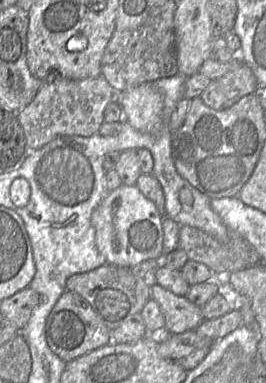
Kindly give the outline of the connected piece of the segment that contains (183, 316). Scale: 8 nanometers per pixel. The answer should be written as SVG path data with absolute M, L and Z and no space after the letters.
M155 284L150 287L150 297L160 306L165 319L165 334L174 335L195 330L204 321L201 307L190 302L186 296L178 296Z

